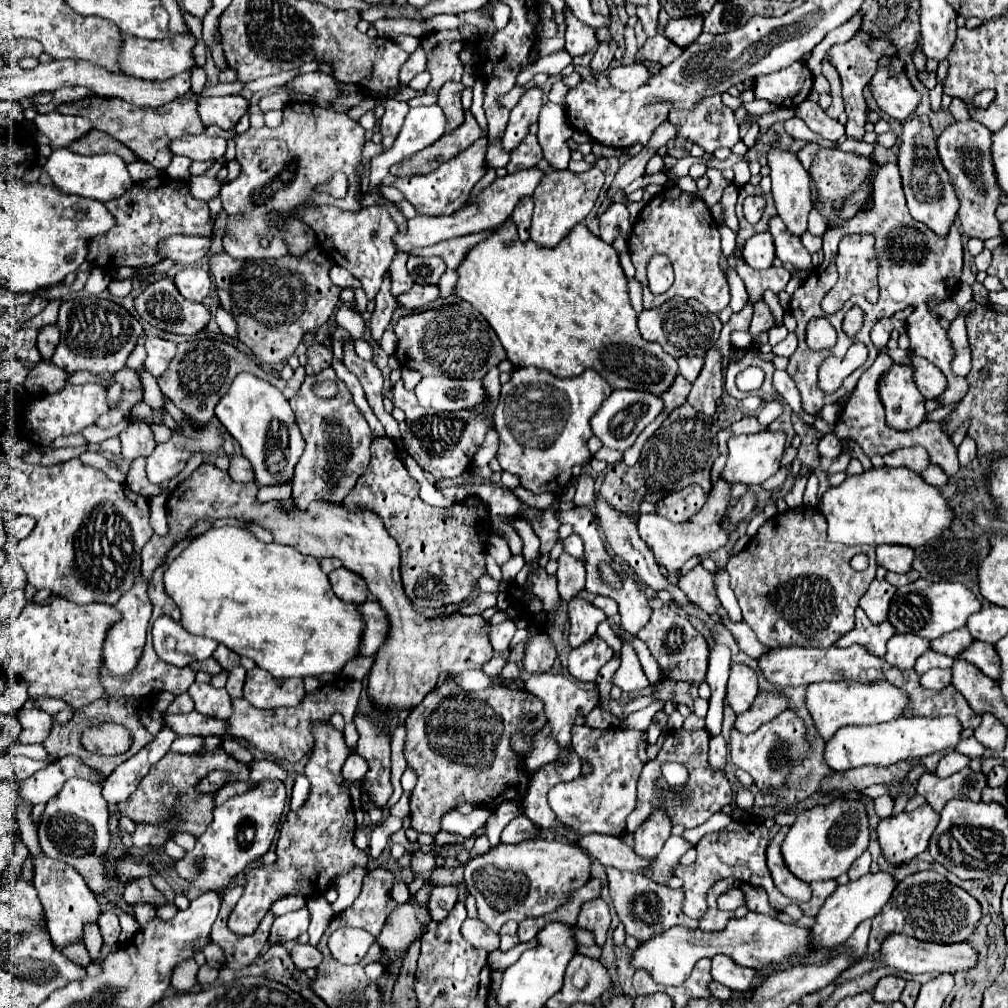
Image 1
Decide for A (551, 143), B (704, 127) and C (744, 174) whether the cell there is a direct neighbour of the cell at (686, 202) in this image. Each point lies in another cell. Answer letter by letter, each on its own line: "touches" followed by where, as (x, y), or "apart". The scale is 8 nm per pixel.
A: apart
B: apart
C: apart

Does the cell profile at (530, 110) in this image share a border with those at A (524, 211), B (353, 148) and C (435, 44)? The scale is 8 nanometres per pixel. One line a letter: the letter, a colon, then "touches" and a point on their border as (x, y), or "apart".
A: apart
B: apart
C: apart

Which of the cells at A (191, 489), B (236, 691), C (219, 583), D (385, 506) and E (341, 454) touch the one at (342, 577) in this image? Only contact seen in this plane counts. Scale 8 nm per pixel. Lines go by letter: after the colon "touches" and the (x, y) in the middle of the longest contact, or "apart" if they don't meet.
A: touches (360, 576)
B: apart
C: touches (336, 594)
D: apart
E: apart

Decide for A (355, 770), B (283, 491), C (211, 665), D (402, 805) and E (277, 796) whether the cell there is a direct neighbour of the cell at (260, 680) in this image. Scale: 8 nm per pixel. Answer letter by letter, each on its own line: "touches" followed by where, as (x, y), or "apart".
A: apart
B: apart
C: apart
D: apart
E: apart

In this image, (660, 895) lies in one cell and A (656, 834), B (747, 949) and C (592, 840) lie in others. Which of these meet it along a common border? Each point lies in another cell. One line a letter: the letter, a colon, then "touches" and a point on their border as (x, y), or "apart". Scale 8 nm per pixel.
A: apart
B: touches (666, 930)
C: touches (625, 870)

